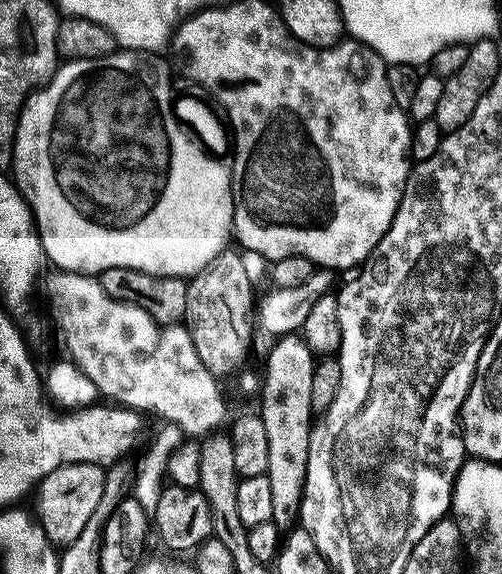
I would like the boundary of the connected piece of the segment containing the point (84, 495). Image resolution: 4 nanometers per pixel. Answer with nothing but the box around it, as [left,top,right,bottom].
[36,463,106,547]

